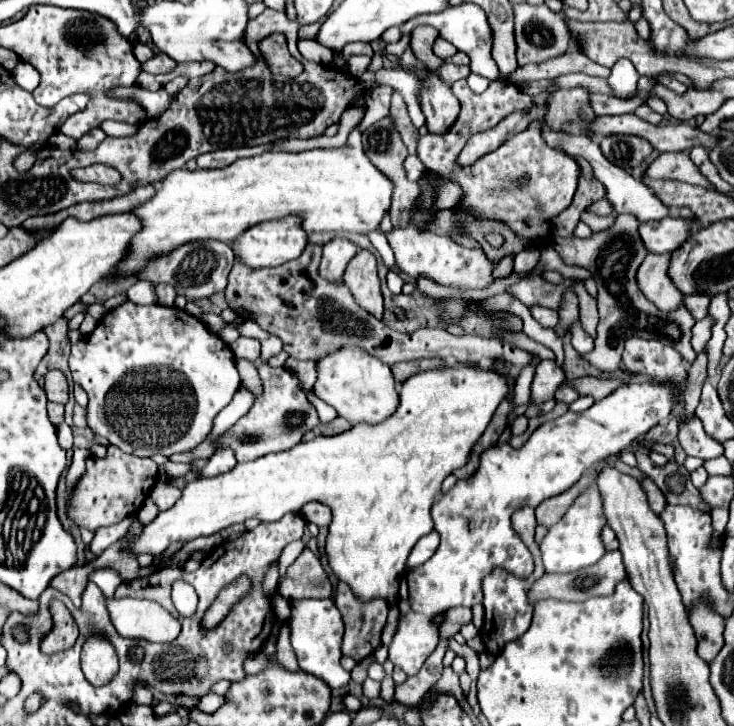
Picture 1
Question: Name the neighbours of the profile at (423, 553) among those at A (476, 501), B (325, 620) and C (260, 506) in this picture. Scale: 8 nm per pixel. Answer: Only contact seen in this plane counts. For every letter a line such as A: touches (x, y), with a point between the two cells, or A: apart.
A: touches (431, 555)
B: apart
C: touches (414, 546)

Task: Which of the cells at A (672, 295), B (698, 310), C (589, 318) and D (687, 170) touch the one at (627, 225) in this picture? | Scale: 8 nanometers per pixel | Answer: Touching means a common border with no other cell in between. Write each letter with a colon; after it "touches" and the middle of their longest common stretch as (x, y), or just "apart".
A: touches (646, 296)
B: touches (689, 311)
C: touches (598, 317)
D: apart

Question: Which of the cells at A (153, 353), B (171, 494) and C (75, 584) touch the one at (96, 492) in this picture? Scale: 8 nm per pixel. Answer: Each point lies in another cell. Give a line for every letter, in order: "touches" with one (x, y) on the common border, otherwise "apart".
A: touches (128, 452)
B: touches (152, 487)
C: apart

